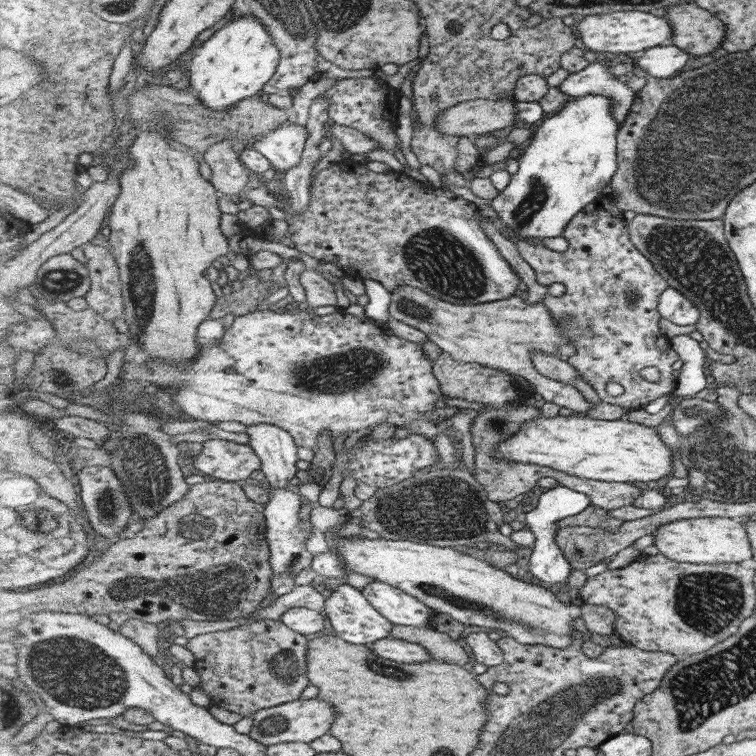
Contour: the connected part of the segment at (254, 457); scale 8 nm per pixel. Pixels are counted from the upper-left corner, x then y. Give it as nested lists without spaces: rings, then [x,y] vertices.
[[[218,438],[202,443],[201,453],[194,454],[194,467],[210,478],[243,482],[262,468],[262,460],[251,445]]]

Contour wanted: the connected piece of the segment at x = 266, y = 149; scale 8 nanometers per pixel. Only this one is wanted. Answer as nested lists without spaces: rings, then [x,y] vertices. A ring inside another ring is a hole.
[[[295,123],[277,126],[273,132],[251,144],[250,148],[264,154],[272,163],[271,175],[274,181],[282,180],[289,170],[300,164],[309,141],[308,126]]]

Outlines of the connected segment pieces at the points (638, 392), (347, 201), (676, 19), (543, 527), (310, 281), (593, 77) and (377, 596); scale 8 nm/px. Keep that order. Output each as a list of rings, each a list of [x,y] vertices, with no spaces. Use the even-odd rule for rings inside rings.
[[[601,194],[595,202],[588,204],[579,212],[568,228],[563,232],[563,238],[569,242],[568,249],[556,252],[549,249],[541,240],[521,240],[517,243],[518,251],[523,259],[535,270],[539,285],[560,282],[567,291],[563,295],[554,297],[546,295],[545,305],[553,313],[555,323],[563,331],[571,344],[575,346],[575,354],[568,358],[579,373],[598,394],[601,401],[619,406],[621,410],[639,409],[665,394],[673,393],[677,388],[677,377],[673,377],[679,365],[679,353],[673,350],[670,338],[661,330],[660,297],[669,288],[669,283],[657,271],[656,265],[646,257],[630,238],[629,224],[623,218],[623,210],[619,208],[615,198]],[[647,366],[655,366],[661,371],[657,382],[649,382],[641,376],[641,370]],[[617,382],[624,387],[621,396],[611,396],[607,392],[607,384]]]
[[[345,160],[321,170],[313,180],[311,204],[305,214],[284,212],[288,238],[297,251],[339,266],[354,279],[377,280],[389,292],[415,286],[435,298],[452,304],[475,305],[505,300],[519,293],[521,278],[501,256],[497,244],[485,234],[477,205],[448,188],[436,189],[427,181],[417,181],[405,172],[379,174],[365,164]]]
[[[679,3],[665,11],[665,18],[674,26],[673,45],[685,50],[695,57],[709,56],[722,46],[728,36],[727,25],[715,13],[698,5],[697,3]]]
[[[560,484],[558,487],[543,491],[539,496],[538,505],[526,514],[525,522],[529,531],[536,538],[536,543],[532,548],[532,554],[529,559],[529,571],[533,576],[545,584],[549,584],[549,586],[557,586],[559,590],[563,590],[563,587],[567,586],[569,574],[571,574],[571,569],[573,568],[564,552],[558,546],[556,537],[560,529],[557,526],[557,522],[563,520],[563,518],[569,518],[569,516],[577,516],[577,514],[587,510],[589,506],[592,506],[590,496],[587,496],[584,492],[577,492],[565,485]]]
[[[305,269],[300,274],[300,284],[306,290],[310,309],[322,306],[335,307],[337,304],[335,288],[333,288],[331,278],[326,274]]]
[[[612,61],[592,63],[583,71],[569,74],[558,88],[571,98],[602,95],[611,100],[611,112],[621,127],[631,114],[638,96],[638,92],[632,90],[627,82],[630,73],[636,71],[630,62],[624,68]]]
[[[376,581],[373,585],[367,586],[367,588],[363,590],[363,594],[367,597],[367,600],[375,606],[375,609],[379,609],[379,612],[383,613],[385,617],[391,619],[395,624],[419,626],[429,629],[434,628],[431,620],[433,620],[435,610],[427,606],[424,602],[421,602],[421,600],[415,598],[415,596],[411,596],[411,594],[407,594],[399,588]]]

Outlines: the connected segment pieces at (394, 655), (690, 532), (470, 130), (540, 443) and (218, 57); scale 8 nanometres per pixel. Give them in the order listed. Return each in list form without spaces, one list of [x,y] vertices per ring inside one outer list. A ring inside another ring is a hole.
[[[393,637],[376,641],[370,646],[370,650],[377,656],[407,664],[434,660],[422,645]]]
[[[714,517],[679,520],[661,526],[654,534],[655,546],[659,552],[677,562],[691,564],[750,564],[753,558],[752,542],[748,530],[740,520]]]
[[[515,97],[466,101],[457,107],[443,110],[435,120],[434,129],[459,136],[490,134],[513,126],[517,122],[517,107]]]
[[[584,414],[568,416],[555,415],[529,419],[521,425],[521,431],[509,437],[507,441],[499,443],[495,449],[495,458],[505,462],[519,462],[523,464],[539,464],[549,466],[555,470],[561,470],[571,476],[581,476],[589,480],[607,481],[614,483],[649,482],[659,478],[670,477],[673,474],[674,454],[680,454],[680,450],[672,451],[669,446],[661,440],[657,427],[648,427],[643,424],[629,422],[624,417],[615,419],[597,419],[587,417]]]
[[[241,16],[227,25],[216,27],[213,36],[192,52],[188,90],[192,91],[207,111],[227,111],[250,98],[258,98],[276,75],[280,50],[265,25],[255,16]]]

